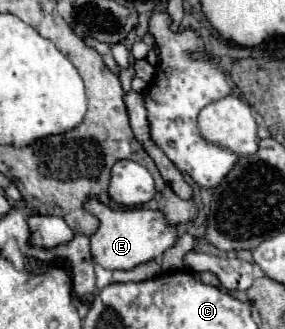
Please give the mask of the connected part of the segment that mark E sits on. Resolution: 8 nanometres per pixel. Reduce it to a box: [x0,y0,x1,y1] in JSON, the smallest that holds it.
[84,198,176,270]

